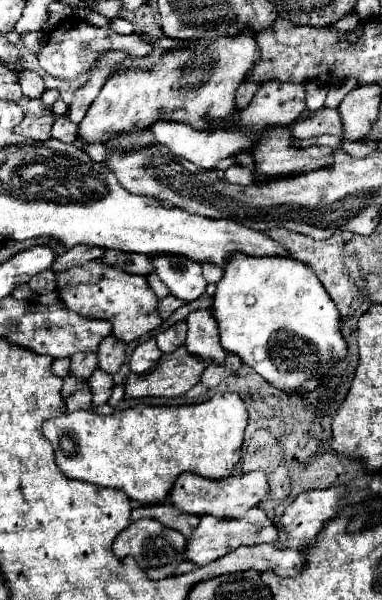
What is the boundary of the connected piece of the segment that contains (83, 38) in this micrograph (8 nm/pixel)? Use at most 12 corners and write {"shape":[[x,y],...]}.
{"shape":[[70,17],[52,29],[38,53],[52,77],[76,79],[100,51],[140,57],[152,47]]}

